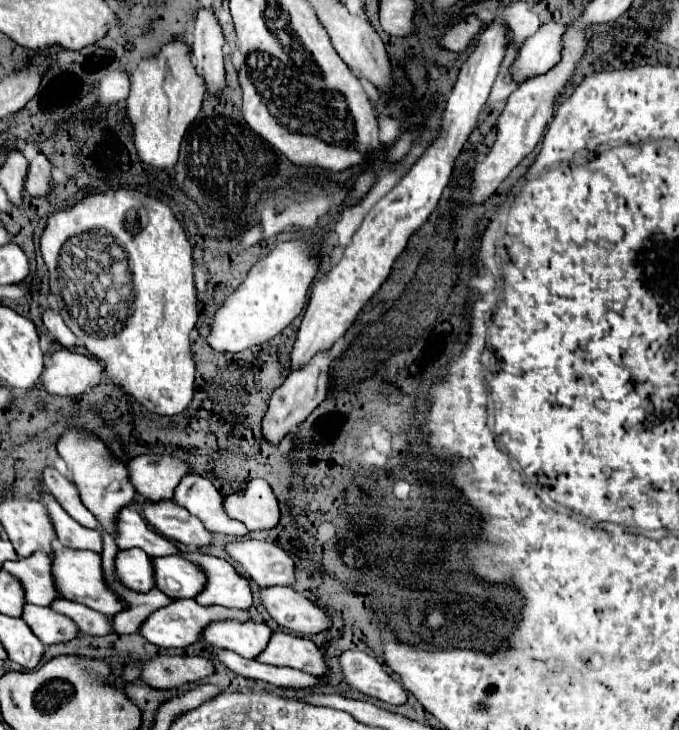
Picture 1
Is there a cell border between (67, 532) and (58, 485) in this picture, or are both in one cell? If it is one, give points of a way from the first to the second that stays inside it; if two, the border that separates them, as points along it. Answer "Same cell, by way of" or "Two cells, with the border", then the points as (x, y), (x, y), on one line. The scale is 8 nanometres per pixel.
Two cells, with the border (42, 488), (45, 488), (53, 495), (58, 504), (79, 525), (87, 529), (100, 528)

